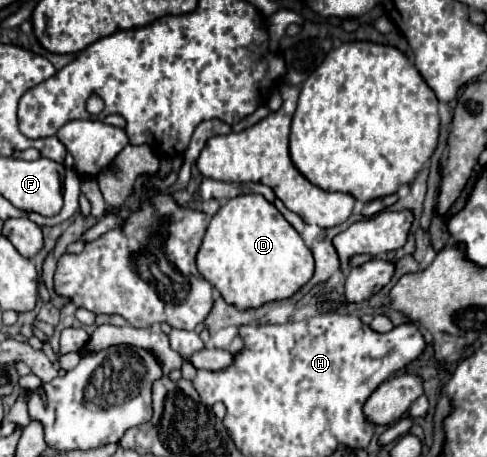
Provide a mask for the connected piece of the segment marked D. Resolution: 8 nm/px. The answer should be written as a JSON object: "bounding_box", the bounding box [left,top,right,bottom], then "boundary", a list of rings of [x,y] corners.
{"bounding_box":[197,193,313,309],"boundary":[[[257,193],[229,199],[211,219],[197,253],[199,273],[237,309],[257,309],[295,295],[313,275],[313,255],[285,217]]]}

